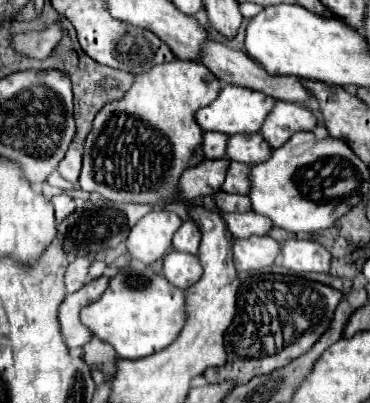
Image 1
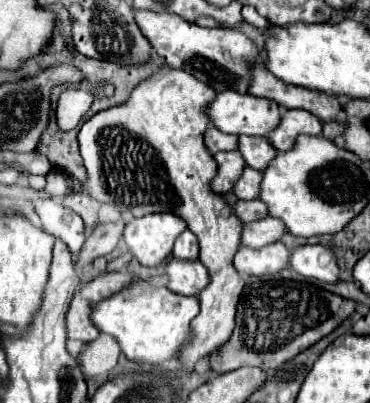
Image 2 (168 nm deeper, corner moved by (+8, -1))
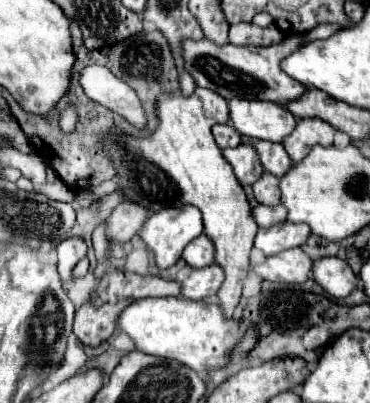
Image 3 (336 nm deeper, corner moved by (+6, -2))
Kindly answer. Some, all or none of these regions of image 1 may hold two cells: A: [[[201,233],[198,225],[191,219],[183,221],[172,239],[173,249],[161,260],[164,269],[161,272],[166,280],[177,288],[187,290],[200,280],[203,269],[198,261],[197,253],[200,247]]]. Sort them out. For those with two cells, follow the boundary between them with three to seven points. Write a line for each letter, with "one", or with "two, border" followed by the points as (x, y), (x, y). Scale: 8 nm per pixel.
A: two, border (173, 249), (179, 249), (196, 255)

